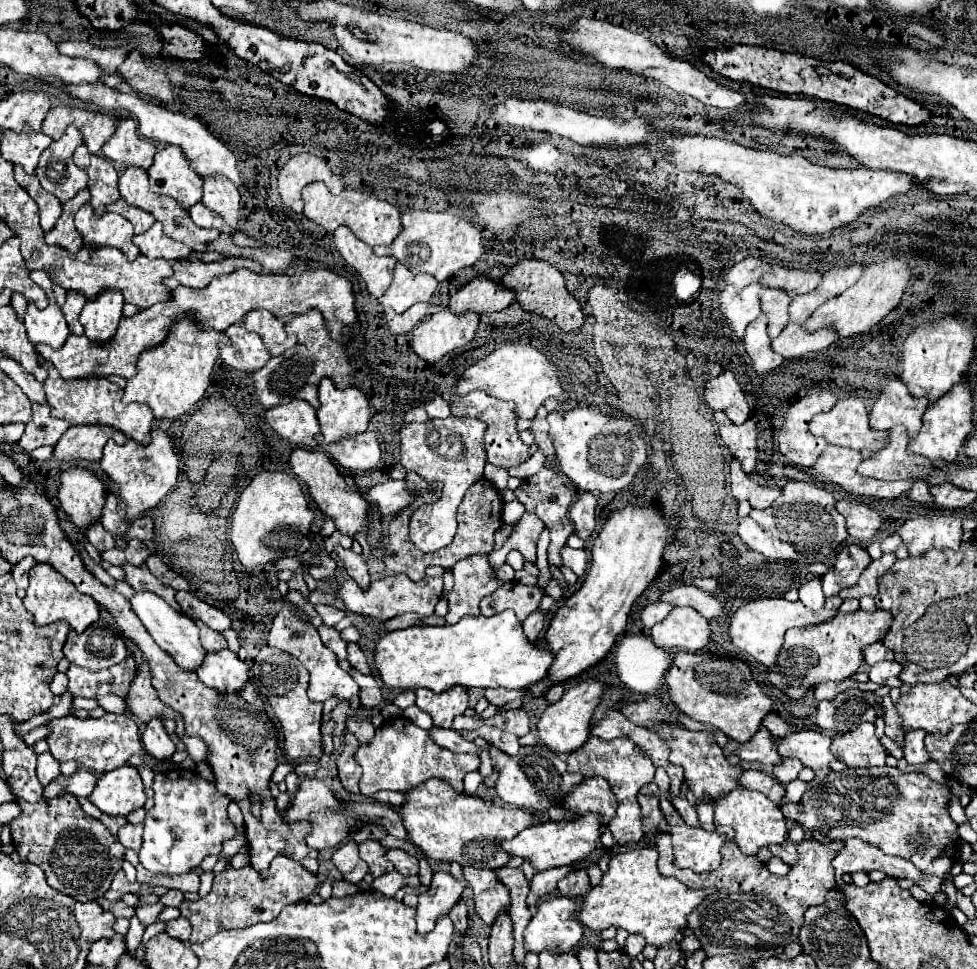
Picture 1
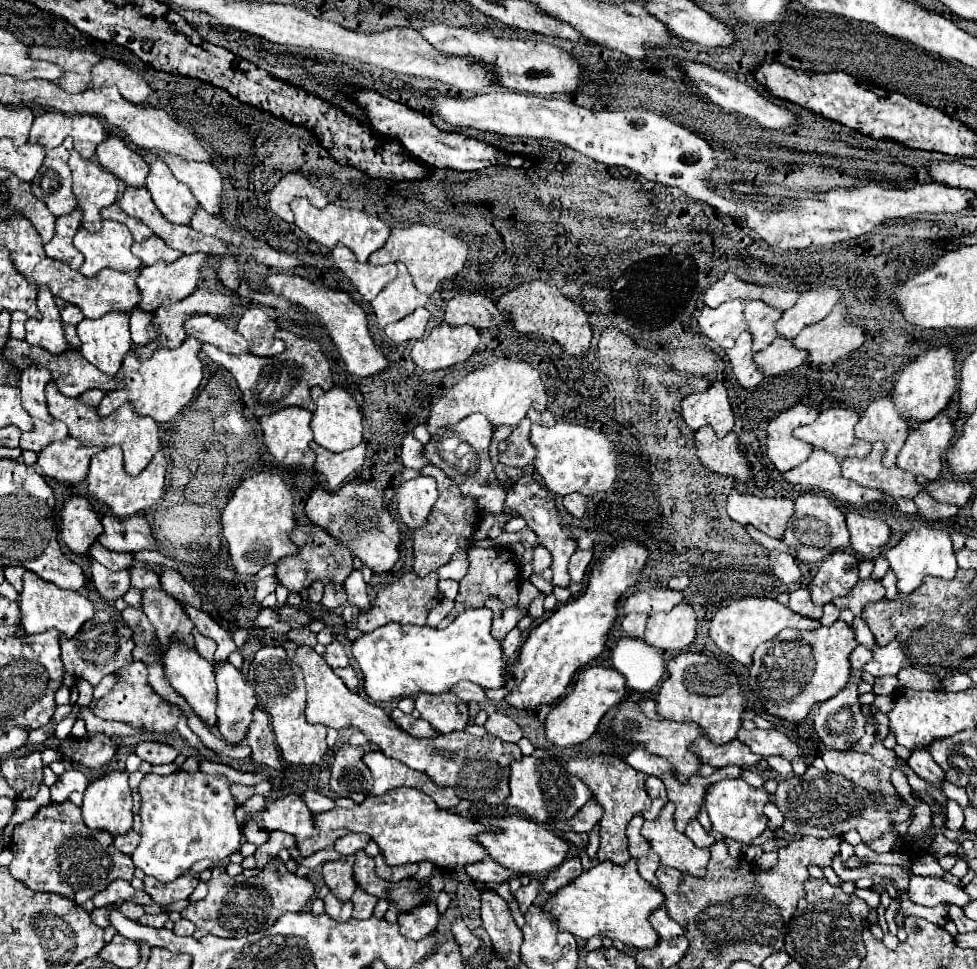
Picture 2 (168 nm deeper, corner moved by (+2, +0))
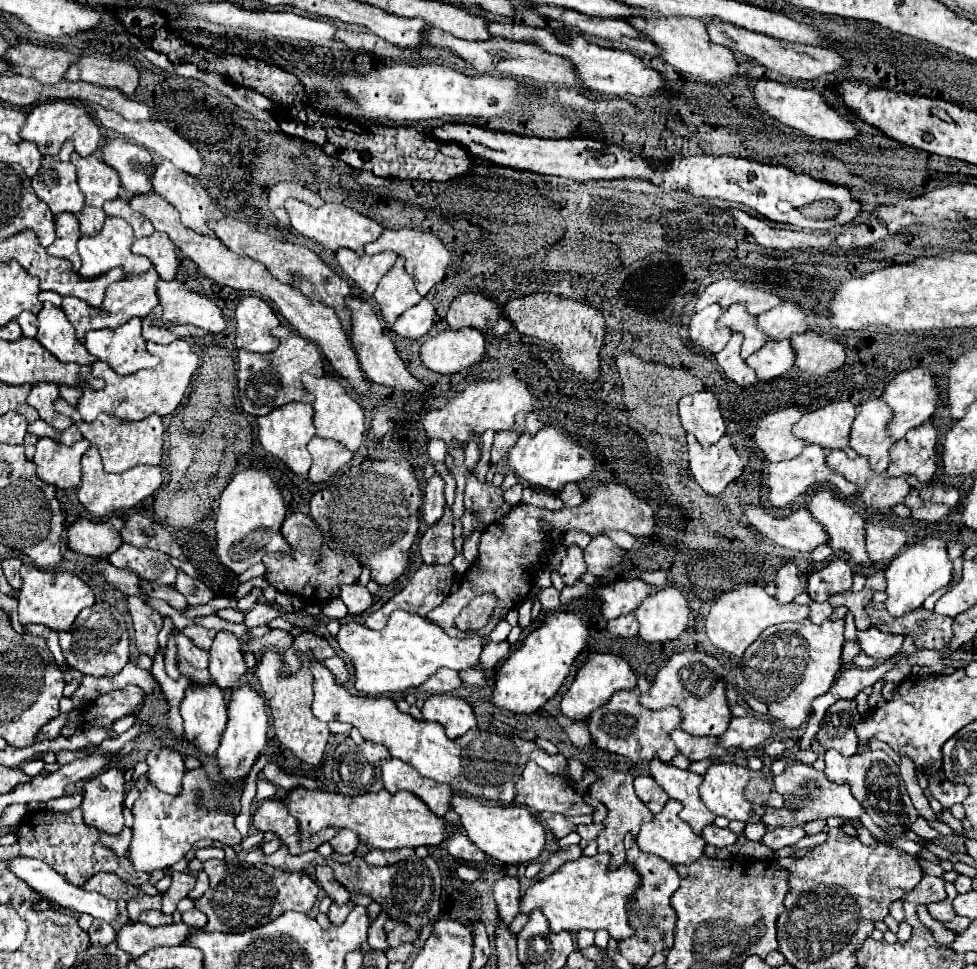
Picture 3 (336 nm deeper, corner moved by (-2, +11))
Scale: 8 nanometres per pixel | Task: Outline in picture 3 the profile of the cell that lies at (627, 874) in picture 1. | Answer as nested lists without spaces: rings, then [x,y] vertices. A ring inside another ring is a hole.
[[[596,853],[594,857],[580,857],[568,865],[562,865],[560,871],[550,877],[534,883],[522,897],[520,911],[530,913],[534,907],[542,909],[550,923],[550,931],[572,931],[582,929],[598,931],[606,929],[614,939],[632,937],[632,925],[628,925],[628,905],[632,903],[632,893],[640,885],[640,873],[632,865],[624,863],[618,869],[610,869],[608,853]]]

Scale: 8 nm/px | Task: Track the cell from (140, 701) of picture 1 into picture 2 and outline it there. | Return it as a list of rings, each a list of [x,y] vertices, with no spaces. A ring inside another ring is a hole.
[[[132,662],[124,672],[118,672],[118,682],[114,690],[98,700],[98,706],[94,708],[94,714],[102,720],[116,720],[124,722],[136,730],[144,732],[172,732],[176,730],[176,724],[180,720],[180,708],[176,704],[166,702],[160,698],[146,682],[146,666],[142,662]]]

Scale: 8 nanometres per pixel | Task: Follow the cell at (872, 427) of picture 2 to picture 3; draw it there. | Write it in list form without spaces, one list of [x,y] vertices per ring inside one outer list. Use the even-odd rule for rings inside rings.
[[[882,399],[868,401],[858,407],[858,415],[852,423],[850,447],[858,455],[866,455],[870,459],[870,467],[876,473],[884,473],[890,461],[894,437],[888,433],[888,423],[892,419],[892,409]]]

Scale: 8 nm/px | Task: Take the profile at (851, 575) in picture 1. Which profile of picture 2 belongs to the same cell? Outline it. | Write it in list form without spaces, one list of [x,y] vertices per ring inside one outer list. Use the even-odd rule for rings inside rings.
[[[848,552],[830,554],[818,574],[808,584],[810,598],[816,606],[824,606],[838,596],[846,596],[858,582],[858,560]]]

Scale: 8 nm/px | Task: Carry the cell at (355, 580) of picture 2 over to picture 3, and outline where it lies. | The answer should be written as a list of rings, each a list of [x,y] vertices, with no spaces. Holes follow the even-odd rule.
[[[362,583],[340,585],[340,599],[348,607],[350,615],[360,615],[360,613],[368,611],[372,605],[372,595]]]

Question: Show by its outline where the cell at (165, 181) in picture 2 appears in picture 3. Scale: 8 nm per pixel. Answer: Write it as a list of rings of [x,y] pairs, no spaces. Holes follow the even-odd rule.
[[[162,161],[154,169],[152,189],[174,205],[180,215],[186,215],[184,225],[196,233],[212,233],[208,229],[208,221],[222,217],[222,211],[212,203],[200,181],[176,169],[170,161]]]

